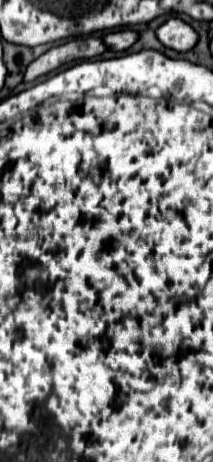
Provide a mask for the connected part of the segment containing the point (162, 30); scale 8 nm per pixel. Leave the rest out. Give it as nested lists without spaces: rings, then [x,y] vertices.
[[[173,17],[173,19],[167,19],[159,29],[157,29],[157,37],[159,41],[169,47],[169,49],[175,49],[175,51],[189,51],[195,47],[197,43],[197,33],[191,25],[187,25],[185,21]]]

